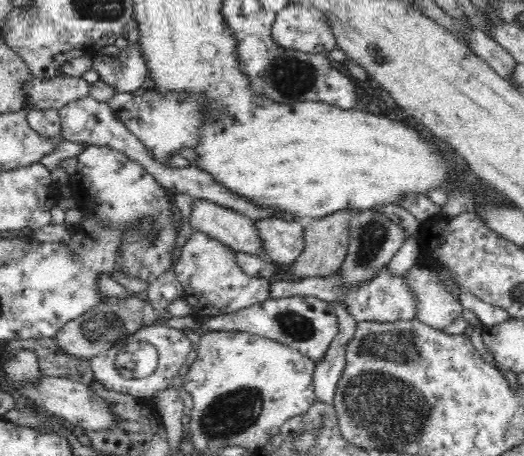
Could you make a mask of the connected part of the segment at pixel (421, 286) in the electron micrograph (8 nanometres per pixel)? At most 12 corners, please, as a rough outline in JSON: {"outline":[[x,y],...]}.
{"outline":[[420,260],[404,276],[414,318],[436,330],[464,309],[436,270]]}

